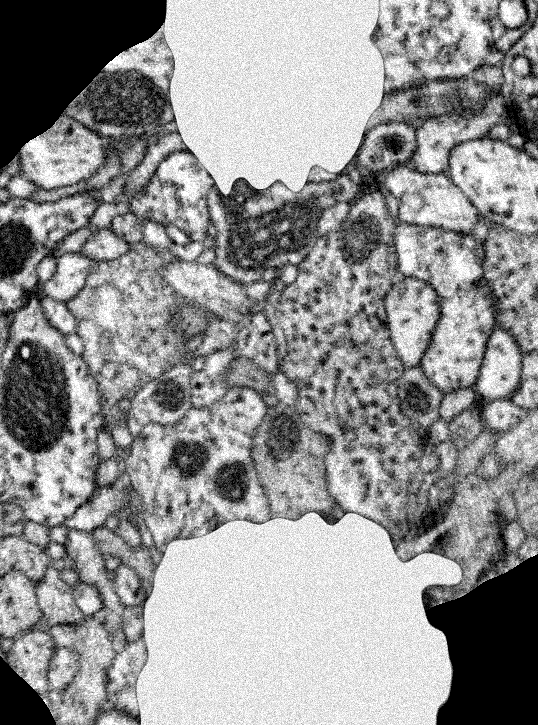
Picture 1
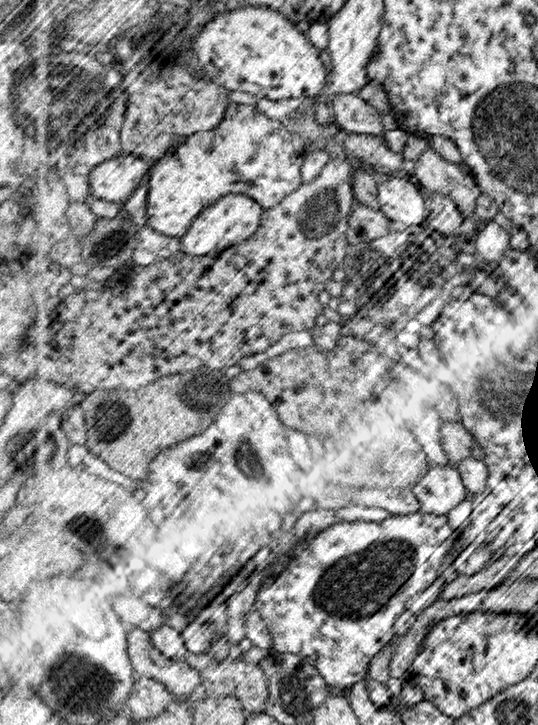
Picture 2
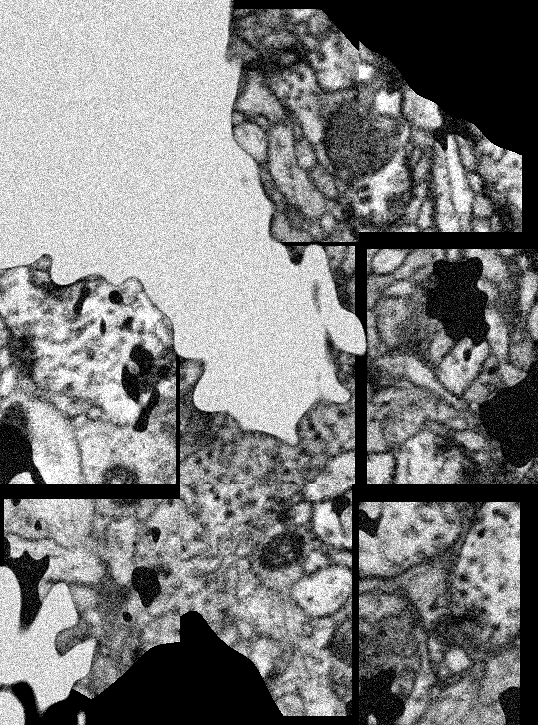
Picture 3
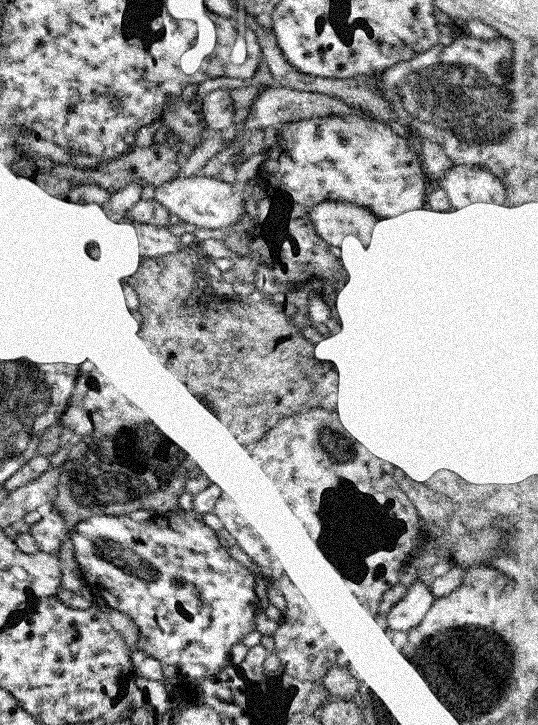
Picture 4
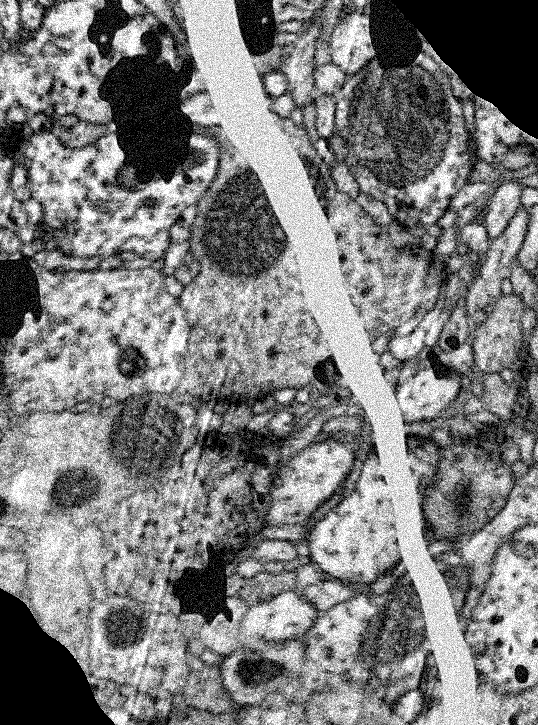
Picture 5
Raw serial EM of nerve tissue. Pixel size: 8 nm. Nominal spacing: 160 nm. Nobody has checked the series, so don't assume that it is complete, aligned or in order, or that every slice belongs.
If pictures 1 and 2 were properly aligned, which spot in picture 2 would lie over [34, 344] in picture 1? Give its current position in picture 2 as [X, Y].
[415, 545]

